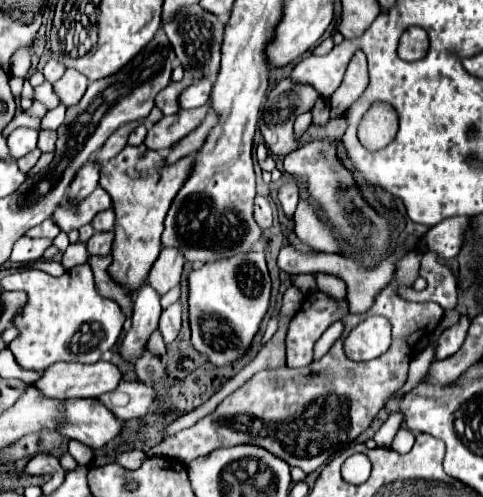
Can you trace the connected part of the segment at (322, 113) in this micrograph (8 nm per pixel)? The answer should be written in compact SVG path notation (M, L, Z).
M319 99L313 107L313 123L317 125L325 125L329 121L329 103Z

